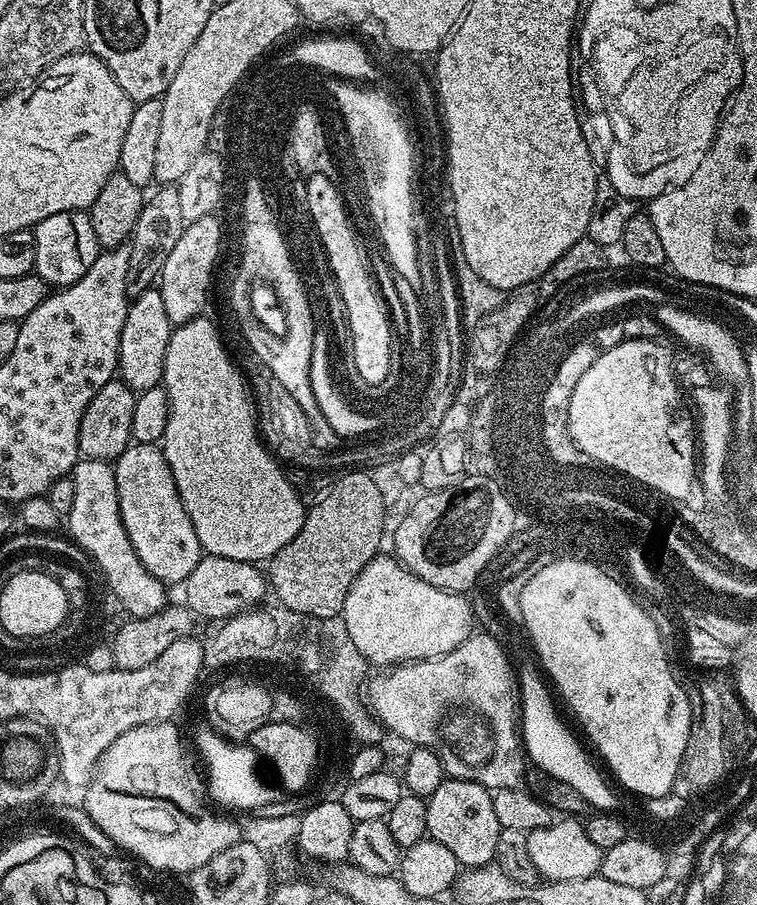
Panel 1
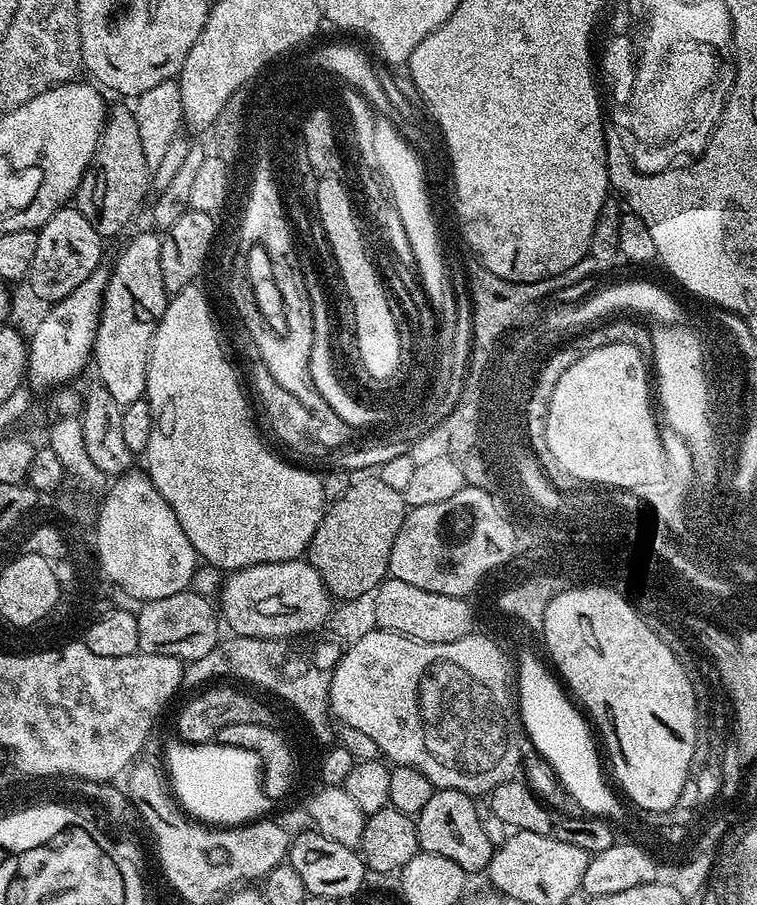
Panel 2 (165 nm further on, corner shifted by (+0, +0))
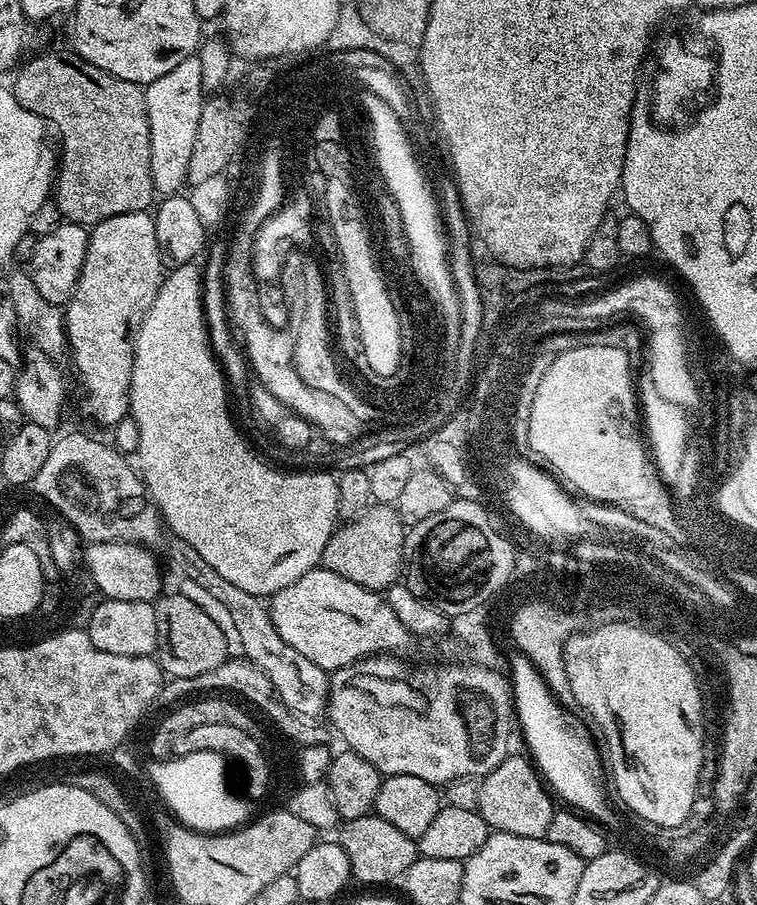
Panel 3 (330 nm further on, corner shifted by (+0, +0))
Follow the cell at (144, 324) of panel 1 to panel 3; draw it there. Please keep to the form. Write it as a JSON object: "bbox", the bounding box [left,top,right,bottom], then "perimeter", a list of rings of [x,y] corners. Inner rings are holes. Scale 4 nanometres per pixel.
{"bbox":[64,211,166,426],"perimeter":[[[151,211],[118,214],[114,218],[106,218],[89,231],[82,274],[64,308],[64,328],[68,331],[70,360],[76,363],[76,372],[84,383],[84,396],[88,399],[89,410],[96,415],[97,422],[105,426],[122,422],[122,418],[129,415],[132,346],[136,332],[166,275],[166,269],[160,260],[158,234],[154,230],[152,217]]]}

